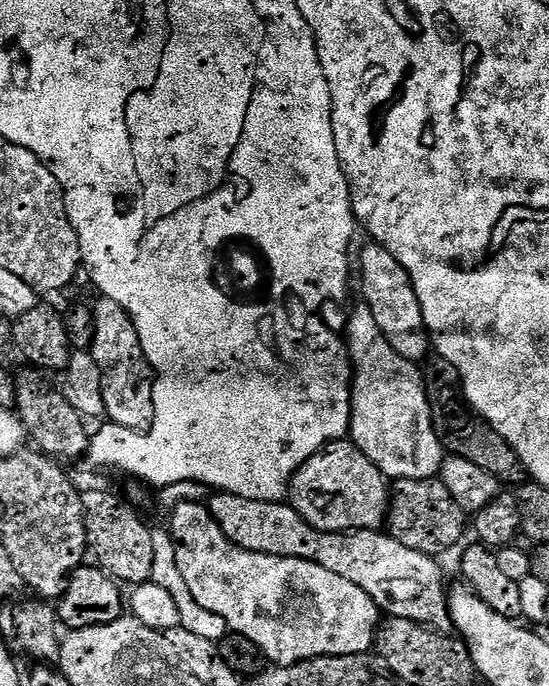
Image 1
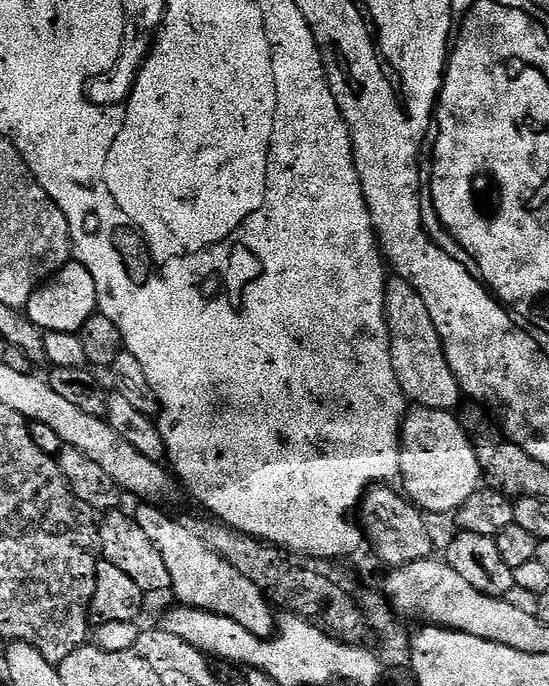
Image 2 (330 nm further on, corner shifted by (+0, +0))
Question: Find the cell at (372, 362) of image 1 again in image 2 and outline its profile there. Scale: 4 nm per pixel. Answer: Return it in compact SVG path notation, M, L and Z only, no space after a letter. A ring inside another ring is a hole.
M419 406L409 407L405 411L400 425L399 479L404 480L403 495L425 514L454 514L462 502L470 498L470 494L480 491L482 477L474 446L452 412Z

